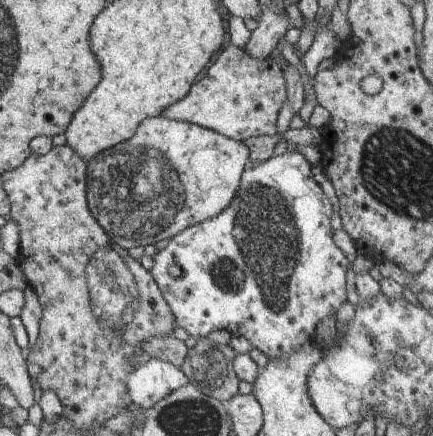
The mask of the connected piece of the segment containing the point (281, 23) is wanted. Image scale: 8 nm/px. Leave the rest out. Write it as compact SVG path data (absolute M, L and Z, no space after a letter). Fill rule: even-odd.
M261 5L262 14L259 18L259 26L250 32L250 40L244 46L244 52L252 58L269 58L272 51L277 48L278 41L292 28L290 19L285 15L270 10L268 6Z

